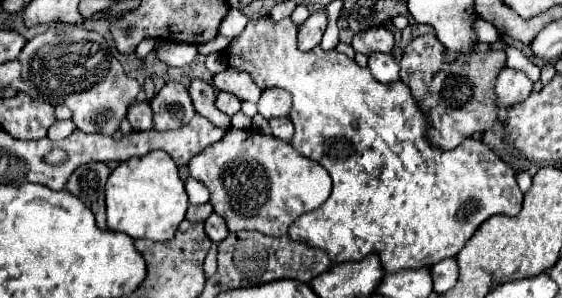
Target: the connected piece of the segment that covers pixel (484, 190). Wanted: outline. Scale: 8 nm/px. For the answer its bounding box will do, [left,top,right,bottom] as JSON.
[225,17,523,273]

